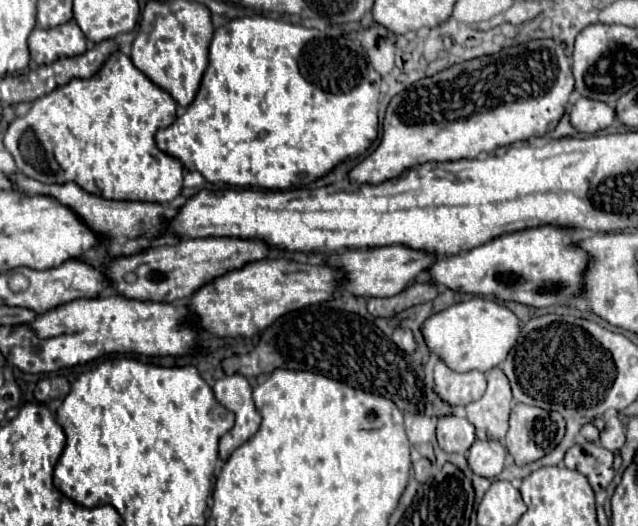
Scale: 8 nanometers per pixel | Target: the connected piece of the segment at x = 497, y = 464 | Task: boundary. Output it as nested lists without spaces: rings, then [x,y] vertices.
[[[475,441],[469,449],[467,463],[475,475],[493,479],[503,471],[505,461],[505,447],[499,441]]]

